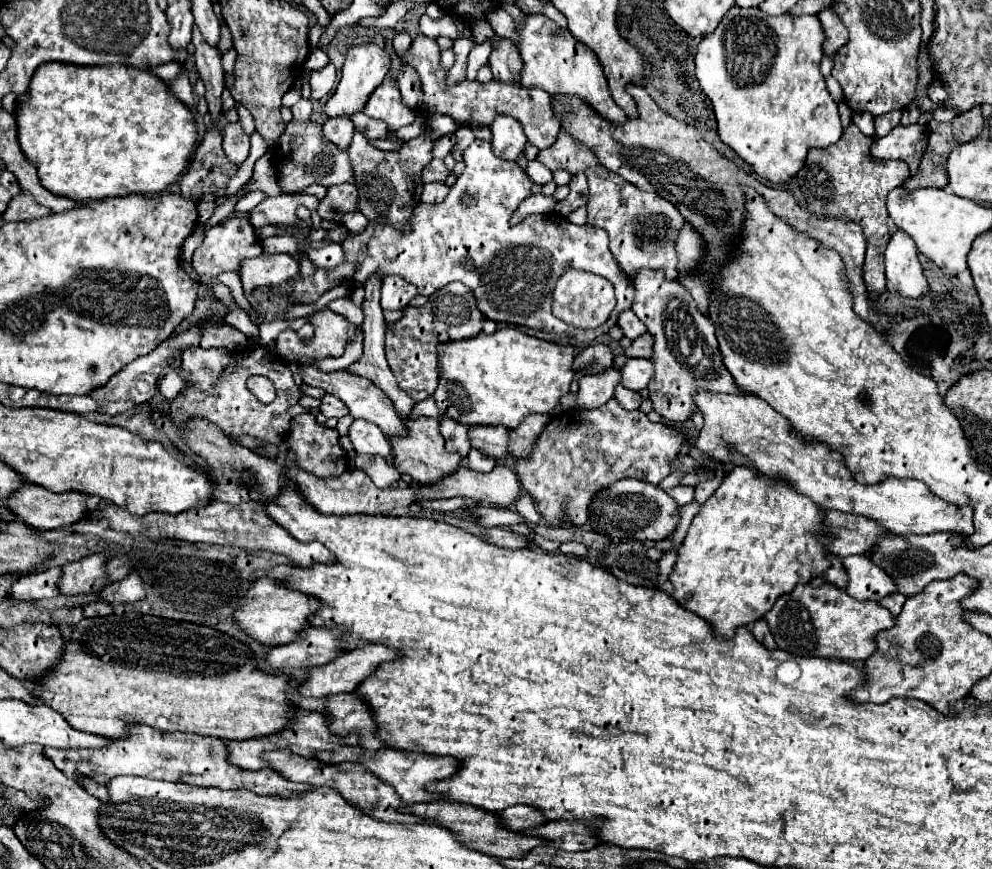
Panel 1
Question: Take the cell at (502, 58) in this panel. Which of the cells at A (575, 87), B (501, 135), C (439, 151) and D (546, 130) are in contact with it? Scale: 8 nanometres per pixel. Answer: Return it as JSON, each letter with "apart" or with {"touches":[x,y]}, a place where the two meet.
{"A":{"touches":[521,62]},"B":"apart","C":"apart","D":{"touches":[504,81]}}

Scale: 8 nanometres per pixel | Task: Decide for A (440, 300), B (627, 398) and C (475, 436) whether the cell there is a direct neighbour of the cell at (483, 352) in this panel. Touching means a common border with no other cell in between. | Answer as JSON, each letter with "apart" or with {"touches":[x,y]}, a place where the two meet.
{"A":{"touches":[437,356]},"B":"apart","C":{"touches":[490,424]}}

